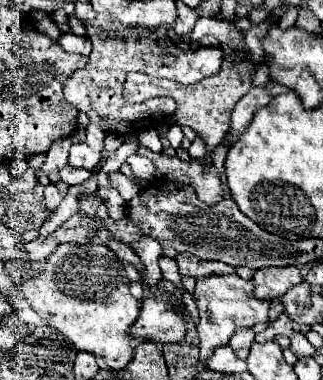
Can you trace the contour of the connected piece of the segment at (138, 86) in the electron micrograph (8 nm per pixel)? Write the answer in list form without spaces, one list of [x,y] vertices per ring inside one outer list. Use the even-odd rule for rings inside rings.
[[[222,45],[224,51],[224,61],[222,61],[222,69],[208,77],[202,79],[194,85],[180,85],[176,81],[168,81],[168,79],[154,79],[150,75],[144,73],[130,73],[126,77],[126,85],[124,85],[124,97],[130,103],[140,103],[146,101],[150,97],[172,97],[176,101],[176,123],[180,125],[190,125],[208,145],[208,155],[204,157],[204,161],[210,163],[210,153],[212,149],[222,143],[222,139],[226,137],[228,129],[230,129],[230,111],[234,109],[234,103],[246,95],[246,91],[252,87],[252,79],[256,73],[256,63],[252,63],[248,53],[242,53],[240,47],[232,45]],[[234,51],[242,53],[242,59],[232,59]]]

